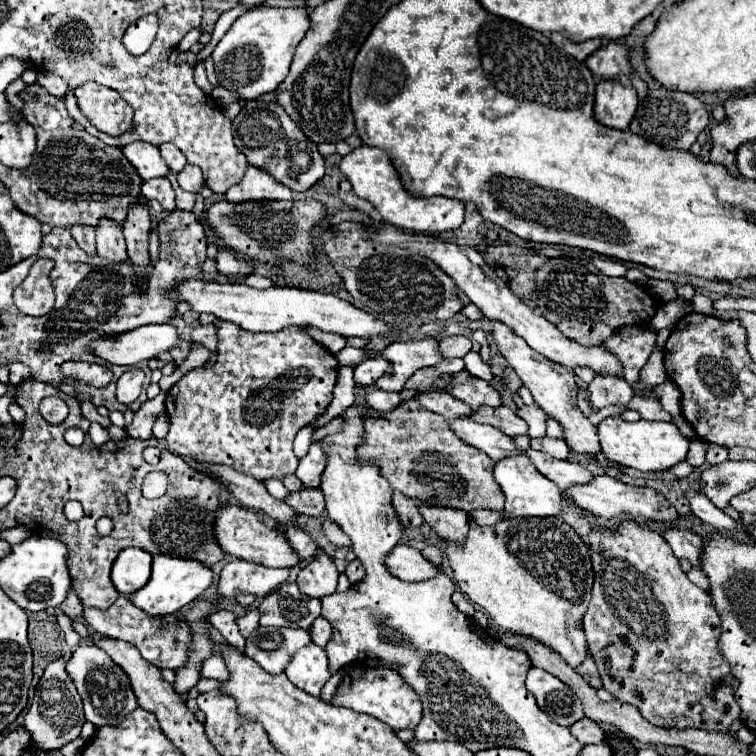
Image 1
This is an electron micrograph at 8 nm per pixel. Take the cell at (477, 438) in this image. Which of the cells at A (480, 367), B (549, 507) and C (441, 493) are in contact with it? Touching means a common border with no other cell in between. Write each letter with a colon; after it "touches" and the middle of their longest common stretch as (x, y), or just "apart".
A: apart
B: touches (511, 454)
C: touches (468, 443)

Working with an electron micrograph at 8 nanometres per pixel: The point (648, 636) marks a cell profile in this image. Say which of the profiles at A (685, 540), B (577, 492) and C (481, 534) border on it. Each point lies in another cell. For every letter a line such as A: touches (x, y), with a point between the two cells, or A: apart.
A: touches (670, 547)
B: touches (628, 520)
C: touches (590, 598)

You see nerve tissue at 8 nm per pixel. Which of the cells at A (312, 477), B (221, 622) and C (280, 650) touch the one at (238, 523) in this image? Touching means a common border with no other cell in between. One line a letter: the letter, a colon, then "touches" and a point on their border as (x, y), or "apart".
A: apart
B: apart
C: apart

